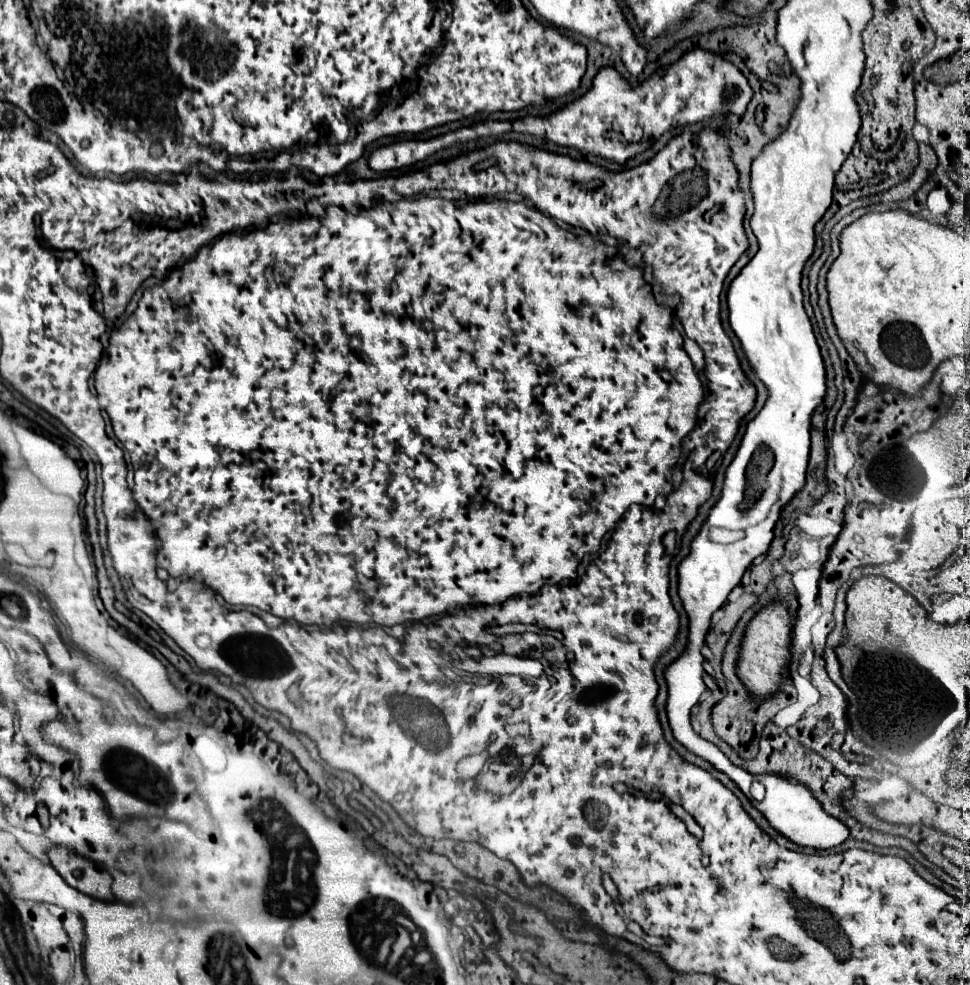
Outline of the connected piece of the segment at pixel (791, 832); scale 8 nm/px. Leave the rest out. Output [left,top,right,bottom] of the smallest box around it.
[752,774,850,850]

